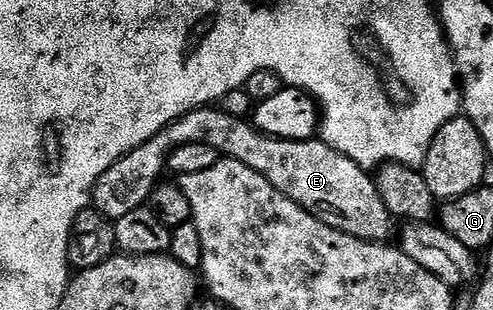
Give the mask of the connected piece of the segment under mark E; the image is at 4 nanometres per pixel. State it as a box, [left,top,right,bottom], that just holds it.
[95,106,393,244]

